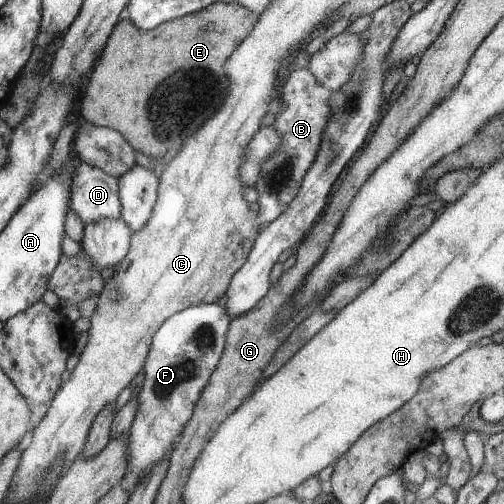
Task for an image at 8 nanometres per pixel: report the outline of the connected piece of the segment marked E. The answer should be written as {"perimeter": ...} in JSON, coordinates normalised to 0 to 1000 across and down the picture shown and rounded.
{"perimeter":[[[470,4],[421,6],[401,20],[310,48],[298,60],[282,60],[242,34],[173,153],[153,224],[183,248],[230,256],[270,302],[290,308],[300,321],[329,302],[353,302],[369,270],[389,262],[440,210],[454,181],[446,123],[510,40],[512,30]]]}

